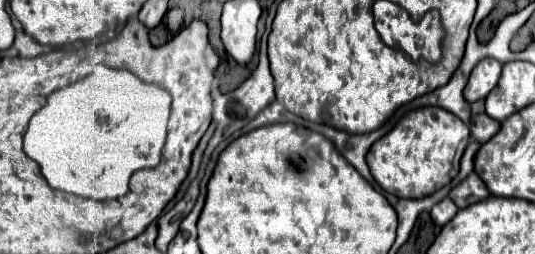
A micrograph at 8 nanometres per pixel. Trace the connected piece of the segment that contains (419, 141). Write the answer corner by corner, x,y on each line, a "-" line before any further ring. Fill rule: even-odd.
442,107
410,111
400,123
376,141
368,153
368,165
376,183
396,197
420,199
448,185
460,171
460,159
470,143
470,127

